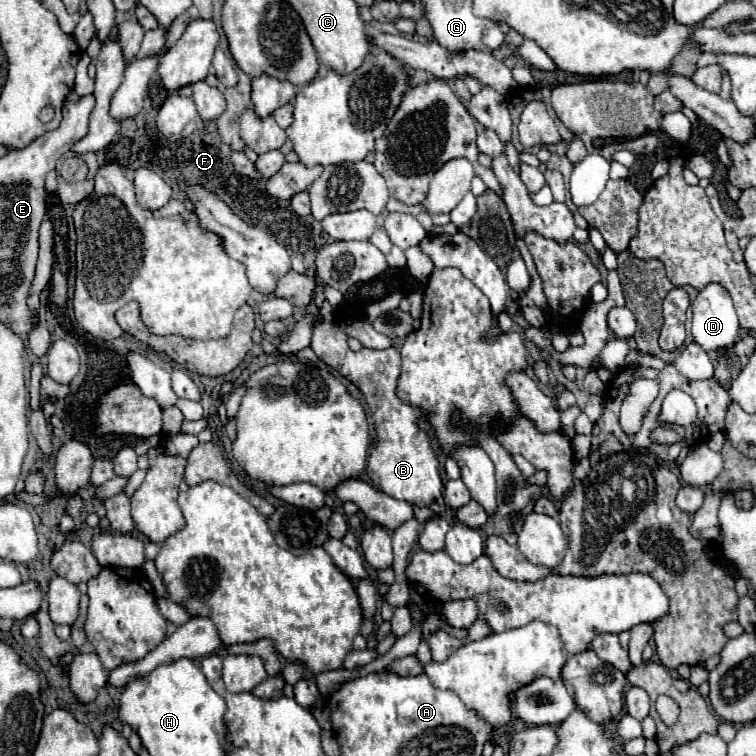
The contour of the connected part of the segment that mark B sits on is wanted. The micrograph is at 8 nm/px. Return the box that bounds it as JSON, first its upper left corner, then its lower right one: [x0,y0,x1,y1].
[311,320,443,506]

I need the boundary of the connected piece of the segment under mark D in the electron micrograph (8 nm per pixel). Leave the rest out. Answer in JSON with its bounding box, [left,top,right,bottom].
[691,286,739,350]

